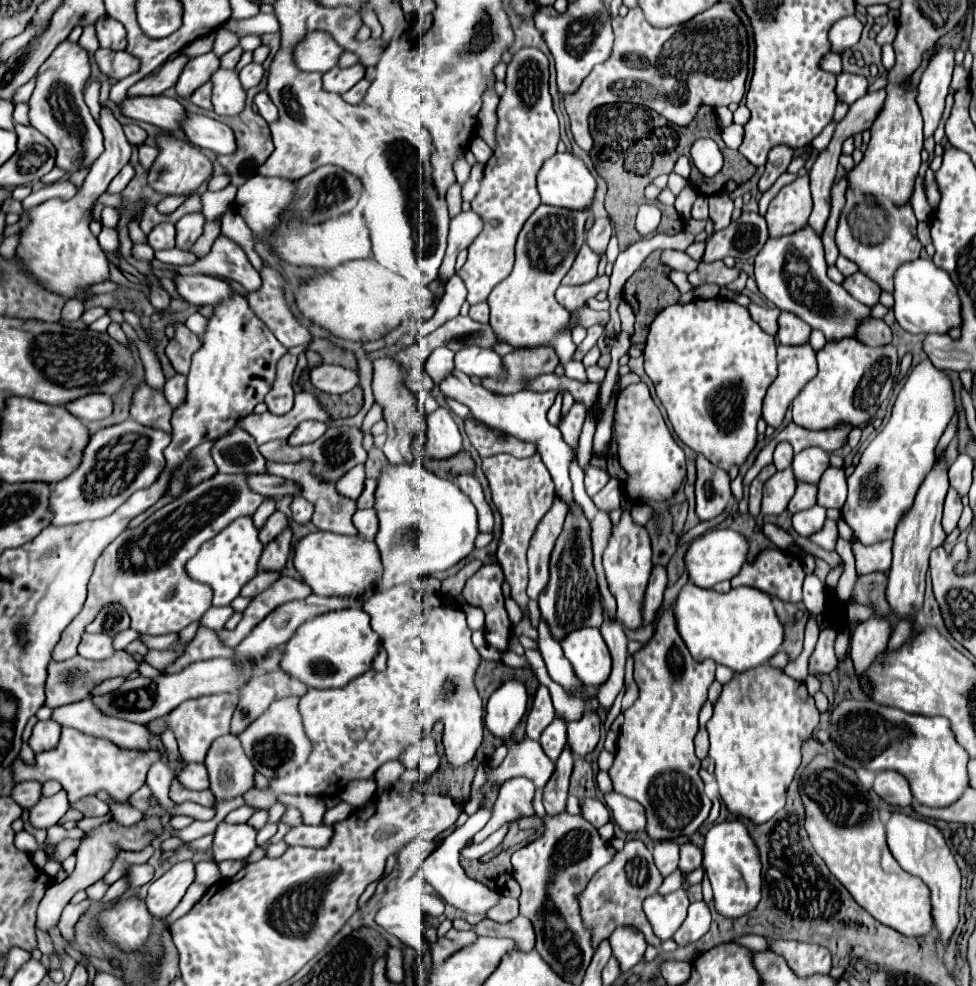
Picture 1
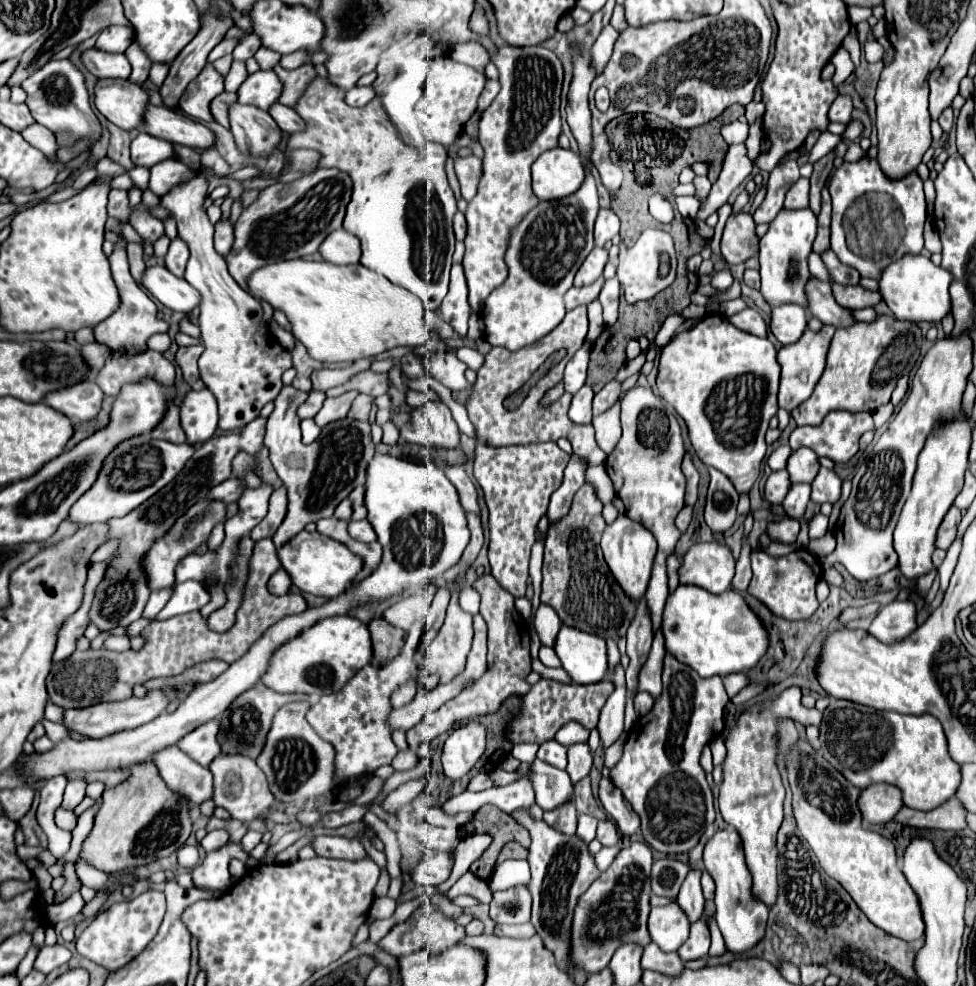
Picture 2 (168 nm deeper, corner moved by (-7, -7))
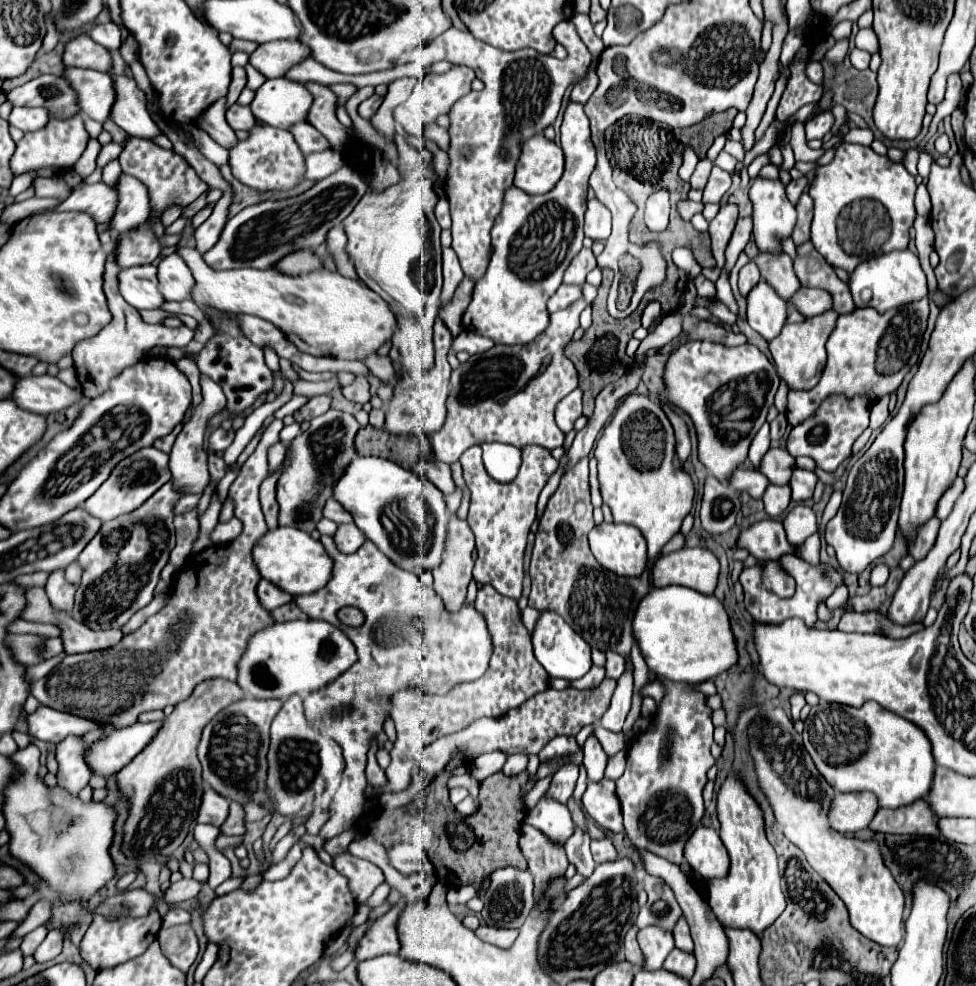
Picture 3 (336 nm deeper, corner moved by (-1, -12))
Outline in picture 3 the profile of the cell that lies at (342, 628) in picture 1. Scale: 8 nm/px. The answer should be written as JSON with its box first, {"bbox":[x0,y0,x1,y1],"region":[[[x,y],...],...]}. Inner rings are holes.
{"bbox":[237,620,357,700],"region":[[[323,620],[277,622],[257,632],[239,662],[237,684],[253,698],[287,700],[293,694],[317,692],[357,662],[355,644],[335,626]]]}

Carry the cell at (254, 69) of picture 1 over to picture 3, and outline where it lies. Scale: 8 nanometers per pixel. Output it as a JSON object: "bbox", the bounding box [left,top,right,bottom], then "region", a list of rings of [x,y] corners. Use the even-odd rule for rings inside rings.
{"bbox":[249,78,311,128],"region":[[[271,78],[255,90],[249,108],[257,120],[275,128],[289,128],[291,124],[305,120],[311,100],[311,94],[301,82]]]}

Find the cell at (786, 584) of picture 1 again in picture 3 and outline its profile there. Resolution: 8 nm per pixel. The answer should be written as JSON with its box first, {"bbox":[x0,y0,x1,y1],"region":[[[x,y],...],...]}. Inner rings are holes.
{"bbox":[741,554,843,626],"region":[[[785,554],[777,560],[781,564],[781,568],[795,578],[797,582],[797,590],[791,598],[779,598],[777,594],[773,594],[765,584],[763,584],[763,566],[753,566],[753,568],[745,568],[741,572],[741,584],[743,584],[743,590],[745,590],[745,610],[751,614],[751,618],[755,622],[761,622],[761,624],[781,624],[785,622],[787,618],[801,618],[807,626],[815,626],[817,622],[817,602],[819,600],[825,600],[833,588],[837,584],[843,584],[843,572],[841,570],[835,570],[831,566],[825,566],[825,564],[819,564],[819,566],[811,566],[807,564],[805,560],[801,560],[797,554]]]}

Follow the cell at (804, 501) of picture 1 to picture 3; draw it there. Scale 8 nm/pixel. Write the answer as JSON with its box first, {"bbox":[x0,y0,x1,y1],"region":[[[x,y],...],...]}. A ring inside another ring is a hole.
{"bbox":[763,484,791,518],"region":[[[771,484],[769,490],[765,492],[763,504],[765,504],[765,512],[771,518],[781,516],[789,508],[789,504],[791,504],[791,488],[789,486],[773,486]]]}

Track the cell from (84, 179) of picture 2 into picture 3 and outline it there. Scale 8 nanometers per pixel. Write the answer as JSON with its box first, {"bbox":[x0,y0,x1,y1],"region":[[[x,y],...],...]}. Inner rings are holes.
{"bbox":[77,140,101,178],"region":[[[93,140],[93,142],[89,142],[87,144],[87,148],[85,148],[85,152],[81,154],[81,158],[77,160],[77,174],[81,176],[81,178],[87,178],[89,174],[93,174],[95,172],[95,168],[97,168],[97,164],[95,164],[95,158],[97,158],[97,154],[99,154],[99,150],[101,150],[101,146],[99,146],[99,142],[97,140]]]}

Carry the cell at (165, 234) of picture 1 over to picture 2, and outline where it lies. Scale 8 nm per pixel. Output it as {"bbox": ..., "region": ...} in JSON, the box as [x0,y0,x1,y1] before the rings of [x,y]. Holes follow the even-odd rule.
{"bbox":[129,209,165,245],"region":[[[133,209],[129,217],[129,225],[145,239],[145,243],[151,243],[151,245],[165,233],[161,219],[153,217],[149,211]]]}

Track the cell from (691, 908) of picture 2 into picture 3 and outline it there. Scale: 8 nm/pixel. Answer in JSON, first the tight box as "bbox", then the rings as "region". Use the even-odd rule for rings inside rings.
{"bbox":[673,916,693,950],"region":[[[681,916],[673,928],[673,936],[675,936],[675,946],[681,950],[693,950],[693,940],[689,934],[689,924],[685,922],[685,918]]]}

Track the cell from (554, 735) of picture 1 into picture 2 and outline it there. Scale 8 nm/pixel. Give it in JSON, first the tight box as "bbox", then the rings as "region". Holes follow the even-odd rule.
{"bbox":[537,739,567,769],"region":[[[551,739],[551,741],[545,741],[545,743],[539,747],[537,757],[539,757],[541,761],[557,767],[557,769],[565,769],[565,765],[567,765],[567,747],[563,747],[563,745],[559,745],[557,741]]]}

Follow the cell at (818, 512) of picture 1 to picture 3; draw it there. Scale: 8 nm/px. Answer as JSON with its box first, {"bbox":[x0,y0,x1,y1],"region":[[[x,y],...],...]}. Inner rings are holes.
{"bbox":[739,520,797,560],"region":[[[761,520],[739,536],[739,546],[747,548],[757,560],[777,560],[781,554],[795,552],[797,548],[789,544],[785,536],[785,528],[777,520]]]}

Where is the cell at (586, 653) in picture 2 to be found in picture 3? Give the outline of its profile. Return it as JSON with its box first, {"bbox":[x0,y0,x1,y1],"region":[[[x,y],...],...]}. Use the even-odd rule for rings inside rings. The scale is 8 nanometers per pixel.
{"bbox":[531,612,593,680],"region":[[[541,612],[541,618],[533,630],[531,642],[533,642],[535,658],[547,670],[547,674],[553,678],[577,680],[577,678],[583,678],[589,672],[589,668],[593,666],[591,646],[579,634],[575,634],[575,630],[571,626],[567,626],[561,616],[557,616],[553,612]]]}

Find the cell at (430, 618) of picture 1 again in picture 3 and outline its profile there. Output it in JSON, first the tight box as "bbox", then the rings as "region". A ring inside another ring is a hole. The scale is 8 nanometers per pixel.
{"bbox":[433,516,475,612],"region":[[[451,516],[449,520],[449,542],[445,562],[433,570],[433,590],[443,598],[447,612],[457,612],[467,594],[467,586],[473,580],[471,552],[475,548],[475,536],[467,520]]]}

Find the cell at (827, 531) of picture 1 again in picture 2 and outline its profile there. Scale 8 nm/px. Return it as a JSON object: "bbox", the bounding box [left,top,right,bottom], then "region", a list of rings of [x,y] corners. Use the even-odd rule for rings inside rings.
{"bbox":[809,513,827,539],"region":[[[815,513],[809,521],[809,537],[811,539],[819,539],[819,537],[823,537],[825,533],[827,533],[827,517],[825,515],[821,515],[821,513]]]}

